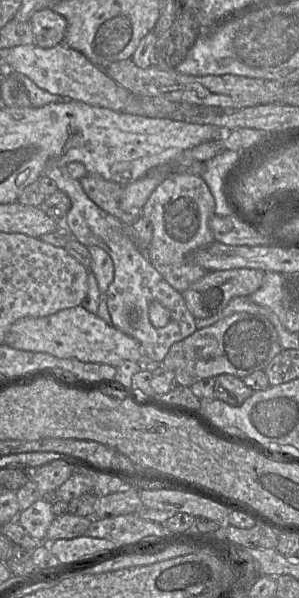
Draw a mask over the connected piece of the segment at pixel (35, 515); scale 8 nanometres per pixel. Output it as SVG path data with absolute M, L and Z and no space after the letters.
M41 499L24 511L20 511L17 522L36 540L46 542L50 525L56 518L52 504Z

